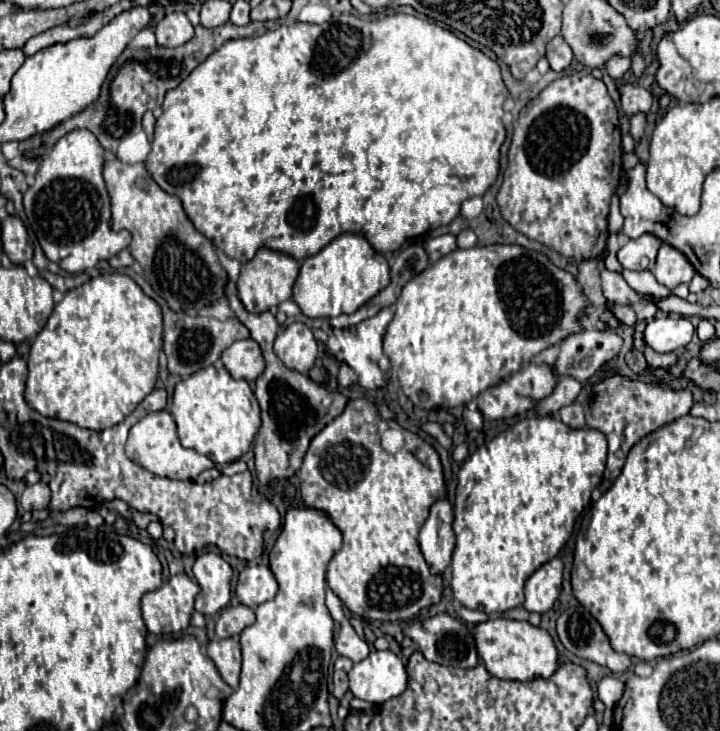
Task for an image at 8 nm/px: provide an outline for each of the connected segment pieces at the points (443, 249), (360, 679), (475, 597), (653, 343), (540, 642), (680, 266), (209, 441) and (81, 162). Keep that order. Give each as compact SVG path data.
M443 234L443 236L437 236L437 238L429 238L425 242L425 250L427 250L431 262L441 260L449 252L453 252L455 248L457 248L457 238L453 234Z
M373 650L365 660L353 664L349 672L349 690L353 696L371 704L383 704L399 696L405 686L405 666L391 650Z
M537 416L537 418L525 418L521 422L517 422L515 426L511 426L509 430L501 432L499 436L495 436L489 444L477 448L461 466L459 470L459 484L457 484L457 496L455 496L455 506L453 506L453 532L457 538L455 550L453 550L453 560L451 560L451 590L453 590L453 598L463 604L465 608L471 610L479 610L485 614L493 614L493 612L507 612L511 608L517 608L523 604L525 596L523 596L523 586L527 582L527 578L545 562L549 562L551 558L557 556L557 552L563 548L563 544L567 542L567 538L573 532L575 520L580 516L584 508L591 502L591 492L597 488L597 484L603 478L603 470L605 470L605 460L607 460L607 442L603 442L603 434L595 434L595 430L573 430L567 428L561 420L553 418L553 416Z
M679 316L679 318L655 318L647 324L643 338L647 346L655 352L667 353L679 348L685 348L695 334L693 324Z
M503 616L479 622L475 624L475 644L479 660L495 678L501 680L549 678L559 666L559 654L549 632L543 628L535 628L529 622L517 622Z
M661 244L659 252L657 252L657 262L653 268L653 276L657 278L659 284L667 286L667 288L675 288L679 284L689 284L691 278L697 274L697 270L691 266L691 262L687 260L685 254L681 254L679 250L675 250L669 244Z
M207 366L175 386L171 414L177 422L177 432L183 448L191 448L217 466L239 460L253 444L259 432L259 404L245 380L235 380L225 368Z
M71 130L41 160L35 184L23 196L27 220L45 256L71 274L89 270L99 260L109 260L131 244L127 230L115 232L111 228L103 164L105 150L99 140L89 130Z

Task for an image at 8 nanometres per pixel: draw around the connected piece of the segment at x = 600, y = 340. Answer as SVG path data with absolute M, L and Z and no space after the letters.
M611 328L583 330L571 334L559 352L555 366L557 376L573 376L579 382L591 380L603 362L615 358L623 346L623 340Z

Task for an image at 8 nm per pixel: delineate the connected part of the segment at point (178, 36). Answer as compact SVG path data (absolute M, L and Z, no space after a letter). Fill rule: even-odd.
M167 12L153 28L159 46L175 48L193 38L193 26L183 12Z

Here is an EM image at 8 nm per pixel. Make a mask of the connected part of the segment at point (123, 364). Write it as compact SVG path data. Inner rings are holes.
M115 272L105 278L95 278L81 288L69 290L31 344L27 362L29 378L24 395L27 404L43 416L67 420L87 430L105 430L119 424L155 388L161 334L163 320L159 304L145 296L129 276Z

